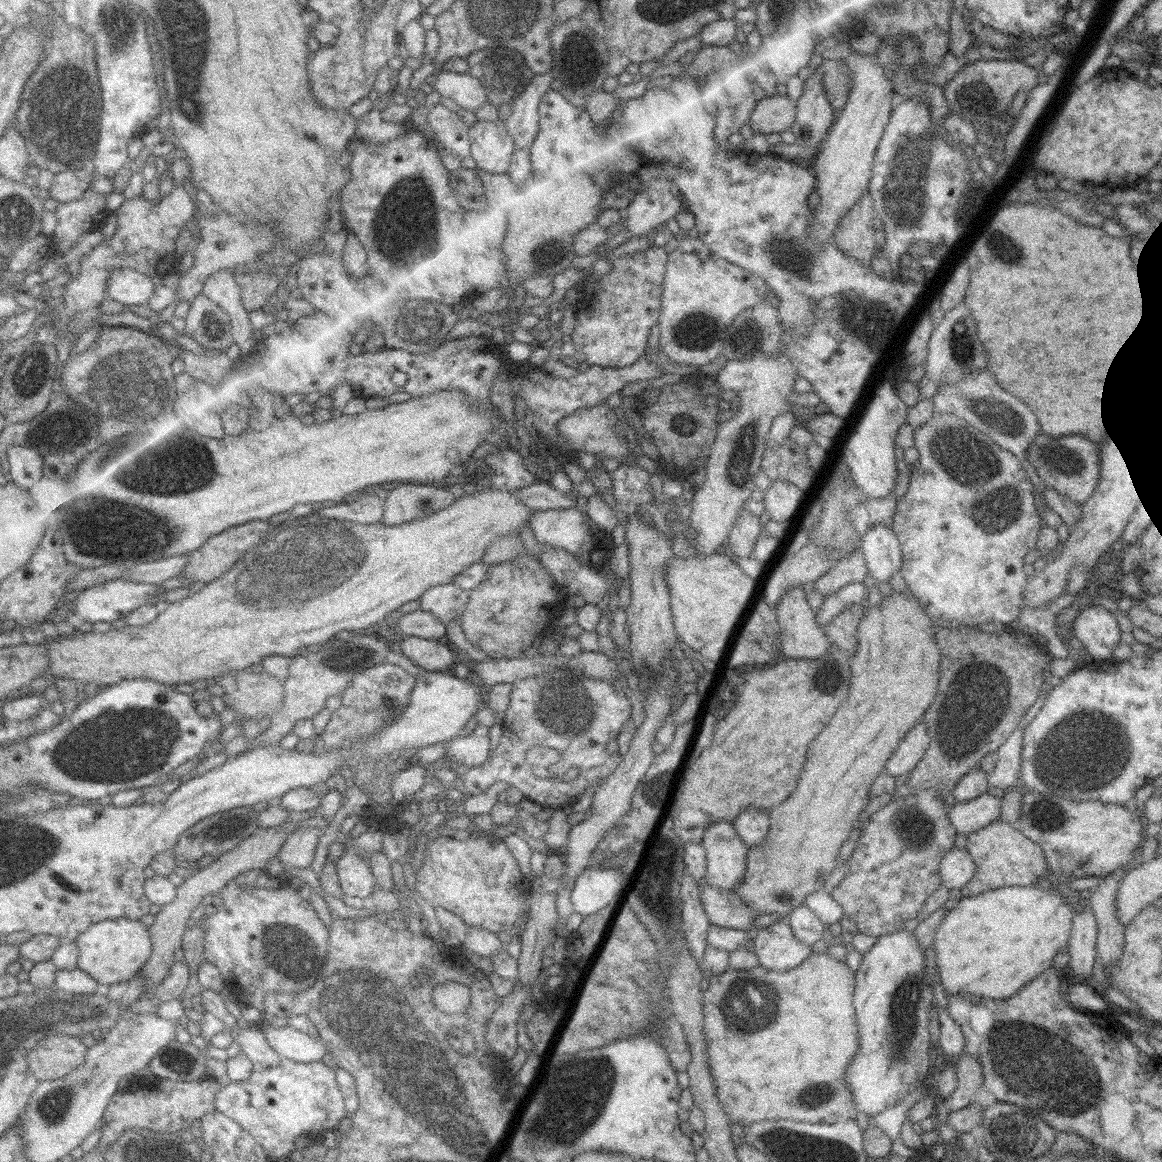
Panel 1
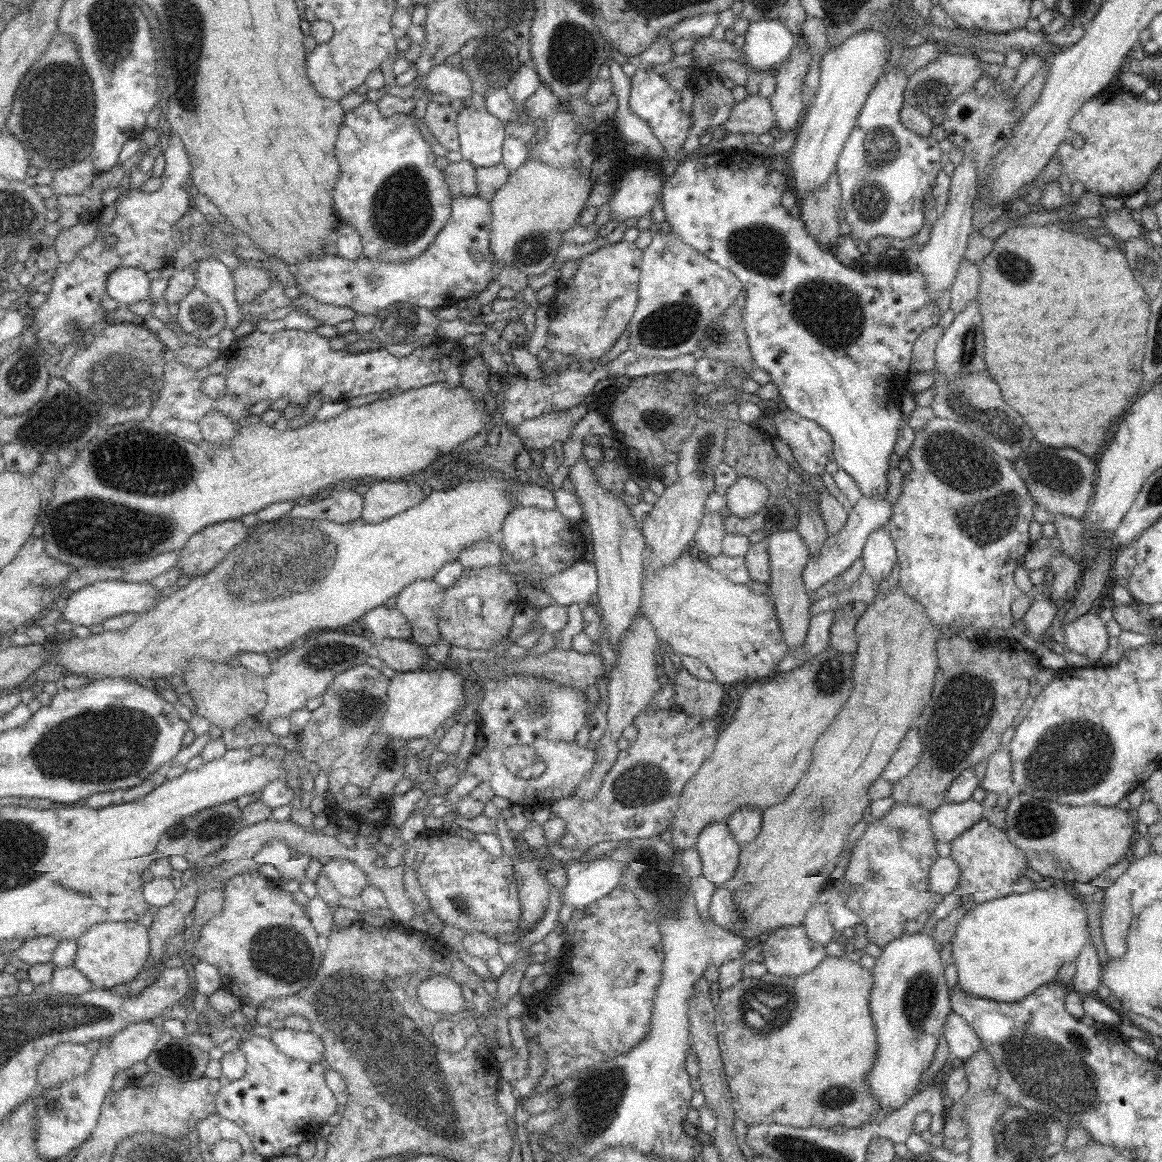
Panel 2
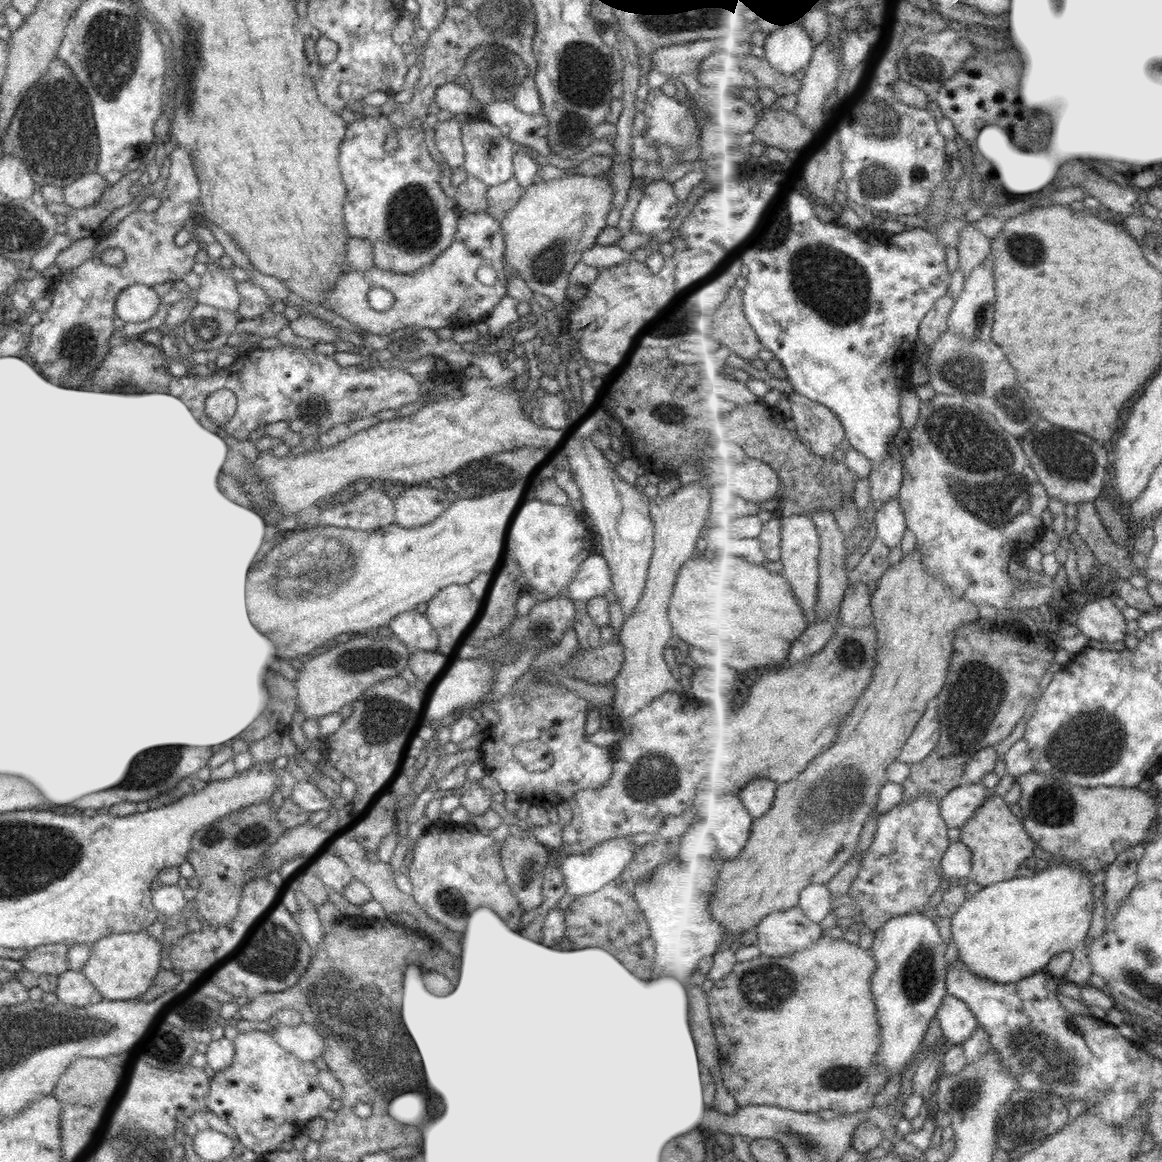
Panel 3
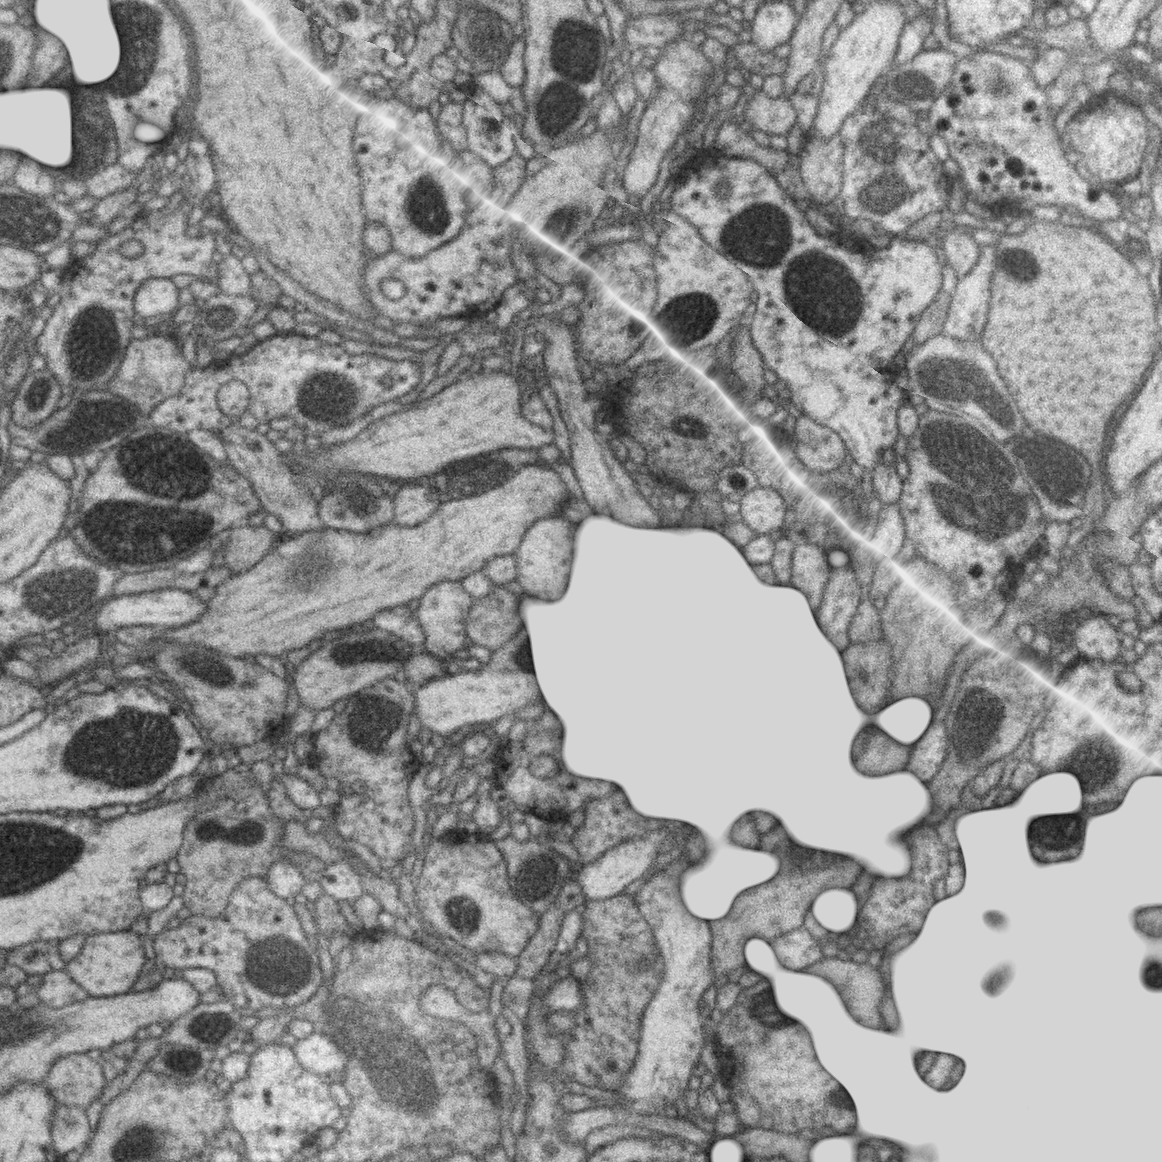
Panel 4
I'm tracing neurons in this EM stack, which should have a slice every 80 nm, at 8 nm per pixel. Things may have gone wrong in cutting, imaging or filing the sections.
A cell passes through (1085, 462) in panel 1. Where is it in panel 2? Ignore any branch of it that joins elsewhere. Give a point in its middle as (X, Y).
(1062, 482)

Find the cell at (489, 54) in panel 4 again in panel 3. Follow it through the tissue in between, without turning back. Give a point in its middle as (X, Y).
(494, 72)

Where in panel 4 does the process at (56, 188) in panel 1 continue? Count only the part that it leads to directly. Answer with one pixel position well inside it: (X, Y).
(113, 178)

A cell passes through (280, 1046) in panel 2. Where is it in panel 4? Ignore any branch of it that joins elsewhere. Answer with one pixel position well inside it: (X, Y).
(317, 1052)

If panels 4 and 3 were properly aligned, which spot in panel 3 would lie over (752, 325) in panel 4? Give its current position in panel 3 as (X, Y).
(742, 300)

